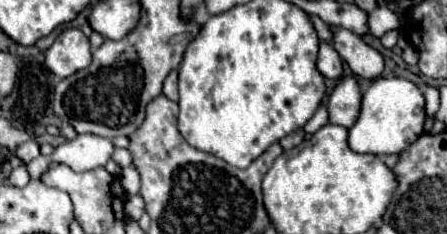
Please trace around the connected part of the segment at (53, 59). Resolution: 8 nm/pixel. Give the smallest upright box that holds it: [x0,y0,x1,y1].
[45,29,91,79]

